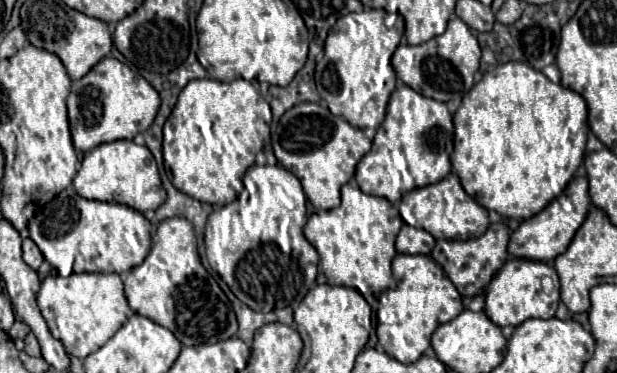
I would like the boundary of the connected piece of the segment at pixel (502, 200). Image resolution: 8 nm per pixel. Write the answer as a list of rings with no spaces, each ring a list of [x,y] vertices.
[[[506,62],[506,64],[498,64],[494,68],[490,68],[482,80],[478,84],[472,86],[472,90],[462,98],[460,108],[454,112],[454,152],[450,156],[452,168],[454,172],[460,176],[462,188],[466,190],[468,196],[472,196],[480,206],[484,206],[486,210],[494,210],[500,216],[508,216],[508,218],[516,218],[516,220],[526,220],[534,214],[538,214],[542,208],[546,208],[546,204],[550,204],[556,196],[562,194],[562,190],[566,188],[566,184],[570,182],[570,178],[574,176],[574,172],[578,170],[578,166],[584,160],[584,152],[586,152],[586,136],[588,136],[588,124],[586,124],[586,100],[582,100],[582,96],[578,96],[578,92],[562,86],[562,84],[554,84],[550,82],[540,70],[530,68],[528,64],[522,62]]]

